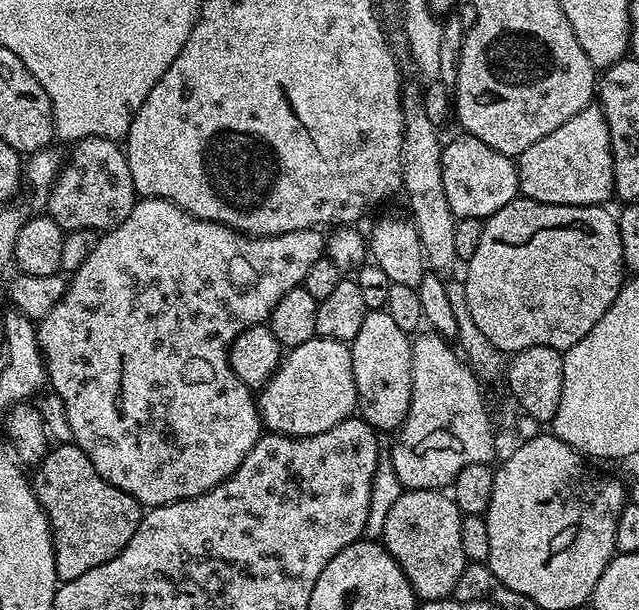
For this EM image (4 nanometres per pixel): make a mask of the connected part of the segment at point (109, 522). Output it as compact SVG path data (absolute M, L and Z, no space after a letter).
M75 443L68 445L53 444L42 458L35 470L36 477L31 478L32 490L48 517L48 527L52 530L52 550L54 551L54 567L57 578L61 582L78 579L78 575L86 575L86 571L94 571L94 567L102 567L102 563L110 563L126 543L130 543L130 535L138 531L138 523L142 516L142 506L126 491L114 487L98 471L94 471L94 463Z

